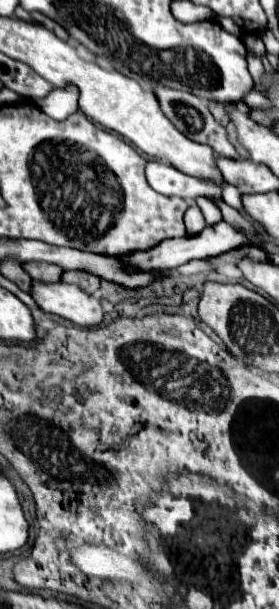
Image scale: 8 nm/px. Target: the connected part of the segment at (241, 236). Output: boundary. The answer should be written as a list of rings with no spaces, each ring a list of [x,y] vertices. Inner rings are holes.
[[[221,220],[219,224],[213,224],[213,226],[207,226],[203,232],[195,234],[195,236],[189,236],[189,238],[175,238],[175,240],[167,240],[167,242],[161,242],[157,248],[149,250],[149,252],[135,252],[135,254],[129,254],[127,258],[123,258],[123,262],[139,262],[139,266],[163,266],[163,270],[173,270],[181,264],[187,264],[189,260],[209,260],[209,258],[217,258],[225,252],[231,252],[235,248],[243,248],[243,246],[259,246],[253,236],[249,236],[245,230],[241,228],[235,228],[233,224]]]

